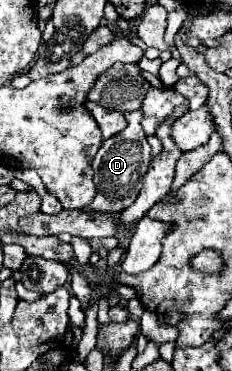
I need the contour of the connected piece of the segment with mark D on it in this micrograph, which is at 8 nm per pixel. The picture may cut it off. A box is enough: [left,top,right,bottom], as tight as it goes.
[91,110,151,214]

